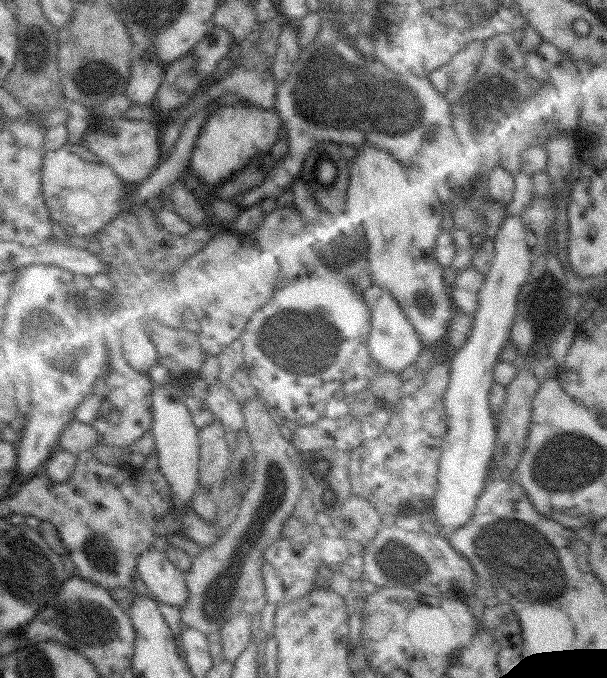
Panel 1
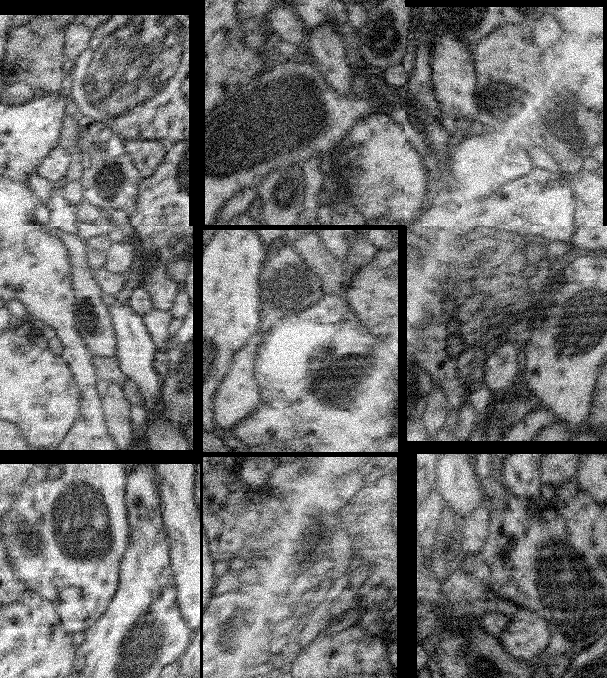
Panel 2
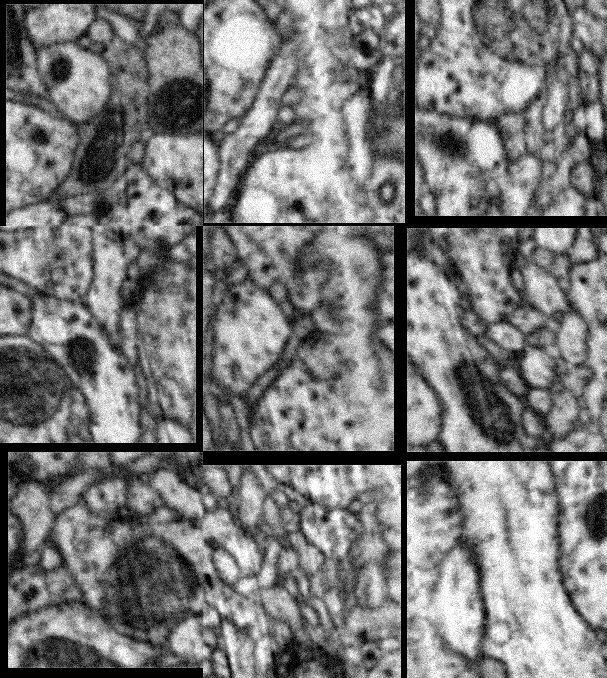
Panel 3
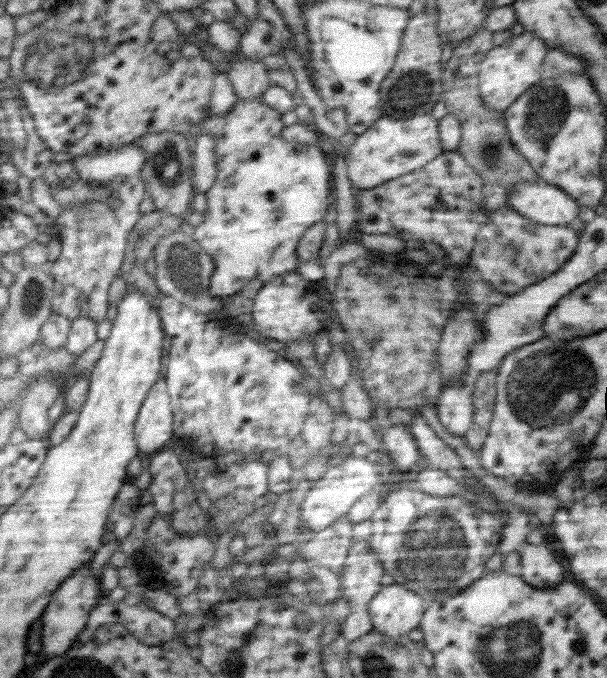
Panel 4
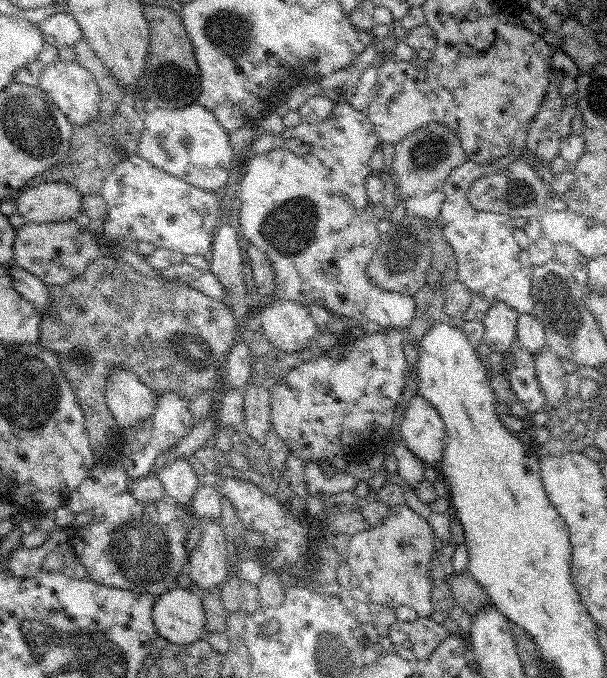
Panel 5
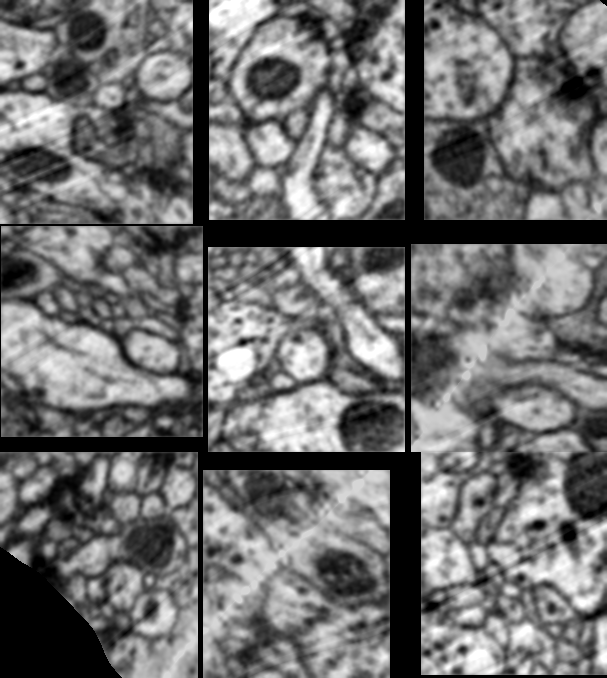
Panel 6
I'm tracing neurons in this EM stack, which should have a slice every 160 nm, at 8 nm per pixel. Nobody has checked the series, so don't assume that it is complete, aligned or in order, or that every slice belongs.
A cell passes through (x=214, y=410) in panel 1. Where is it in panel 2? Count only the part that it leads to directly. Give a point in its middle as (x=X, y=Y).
(x=434, y=415)

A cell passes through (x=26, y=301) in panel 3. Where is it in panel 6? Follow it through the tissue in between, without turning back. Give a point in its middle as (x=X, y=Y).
(x=543, y=122)

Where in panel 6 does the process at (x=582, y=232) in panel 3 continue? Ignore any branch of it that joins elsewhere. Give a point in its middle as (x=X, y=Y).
(x=123, y=586)

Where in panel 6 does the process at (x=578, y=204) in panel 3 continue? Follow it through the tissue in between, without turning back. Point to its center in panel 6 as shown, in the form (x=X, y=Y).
(x=149, y=613)

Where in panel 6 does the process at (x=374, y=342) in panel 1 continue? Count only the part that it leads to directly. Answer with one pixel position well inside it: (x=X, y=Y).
(x=159, y=355)

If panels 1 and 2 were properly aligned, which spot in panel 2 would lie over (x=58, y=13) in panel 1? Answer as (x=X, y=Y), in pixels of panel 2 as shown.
(x=539, y=44)

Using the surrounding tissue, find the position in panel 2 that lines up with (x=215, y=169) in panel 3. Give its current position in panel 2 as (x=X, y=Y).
(x=451, y=157)

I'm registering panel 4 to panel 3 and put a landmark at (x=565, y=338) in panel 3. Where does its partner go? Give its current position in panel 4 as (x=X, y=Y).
(x=28, y=347)

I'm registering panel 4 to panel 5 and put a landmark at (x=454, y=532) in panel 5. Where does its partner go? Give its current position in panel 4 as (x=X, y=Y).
(x=115, y=523)

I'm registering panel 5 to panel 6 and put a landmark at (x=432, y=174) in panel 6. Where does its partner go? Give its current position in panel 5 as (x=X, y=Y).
(x=112, y=363)

